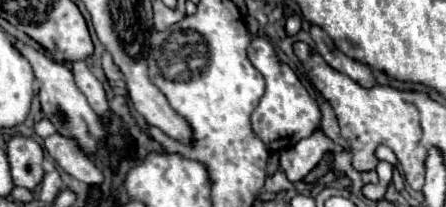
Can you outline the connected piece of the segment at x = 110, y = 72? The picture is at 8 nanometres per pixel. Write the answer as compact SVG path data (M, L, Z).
M103 53L103 57L101 57L101 65L103 65L105 77L107 77L109 81L117 81L117 79L123 79L121 71L117 69L117 65L113 63L113 59L111 59L111 55L109 55L109 53Z

